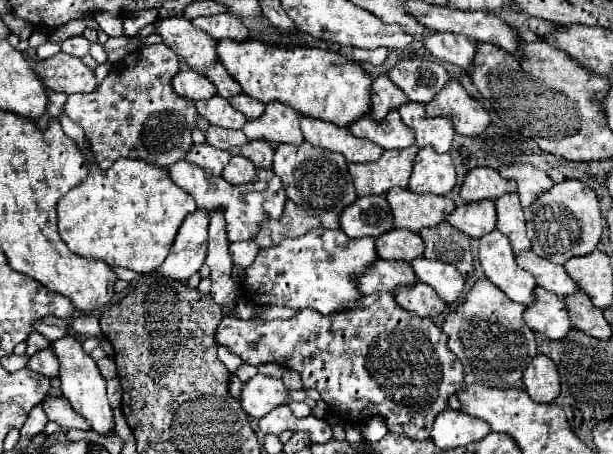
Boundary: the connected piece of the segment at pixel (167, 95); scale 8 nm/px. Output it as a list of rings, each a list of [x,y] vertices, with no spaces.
[[[163,43],[155,45],[143,45],[129,53],[125,59],[117,63],[117,67],[111,67],[109,75],[103,79],[103,83],[93,93],[75,93],[69,95],[65,103],[65,113],[79,121],[83,127],[91,151],[95,155],[95,161],[101,169],[109,169],[119,157],[145,157],[145,163],[157,165],[157,167],[169,167],[179,159],[185,159],[187,149],[191,149],[191,131],[197,125],[199,113],[195,109],[195,103],[179,97],[171,89],[171,77],[179,71],[179,57],[167,49]]]

